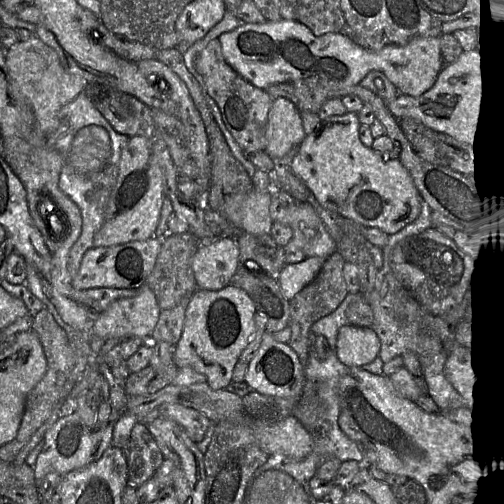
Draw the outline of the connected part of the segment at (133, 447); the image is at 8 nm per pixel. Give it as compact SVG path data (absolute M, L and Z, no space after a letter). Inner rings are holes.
M141 422L134 425L127 450L127 485L138 489L153 477L164 458L147 425Z

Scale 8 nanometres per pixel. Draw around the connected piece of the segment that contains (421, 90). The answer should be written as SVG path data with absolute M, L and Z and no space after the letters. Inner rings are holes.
M293 20L245 23L218 37L225 61L246 81L265 90L276 83L293 83L311 76L328 79L340 85L359 84L371 71L380 71L392 82L400 93L421 96L432 88L444 68L439 37L415 37L404 46L389 45L380 51L370 51L355 44L344 33L328 33L315 36L306 25Z

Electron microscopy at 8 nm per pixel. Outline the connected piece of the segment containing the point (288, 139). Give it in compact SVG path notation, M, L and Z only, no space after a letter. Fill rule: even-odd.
M273 100L268 120L265 152L274 160L283 158L303 141L306 134L300 112L290 100Z

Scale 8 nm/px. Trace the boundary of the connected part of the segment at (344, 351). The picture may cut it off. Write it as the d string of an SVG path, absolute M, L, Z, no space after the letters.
M345 325L339 329L334 352L345 366L362 367L374 361L380 349L380 339L372 328Z

